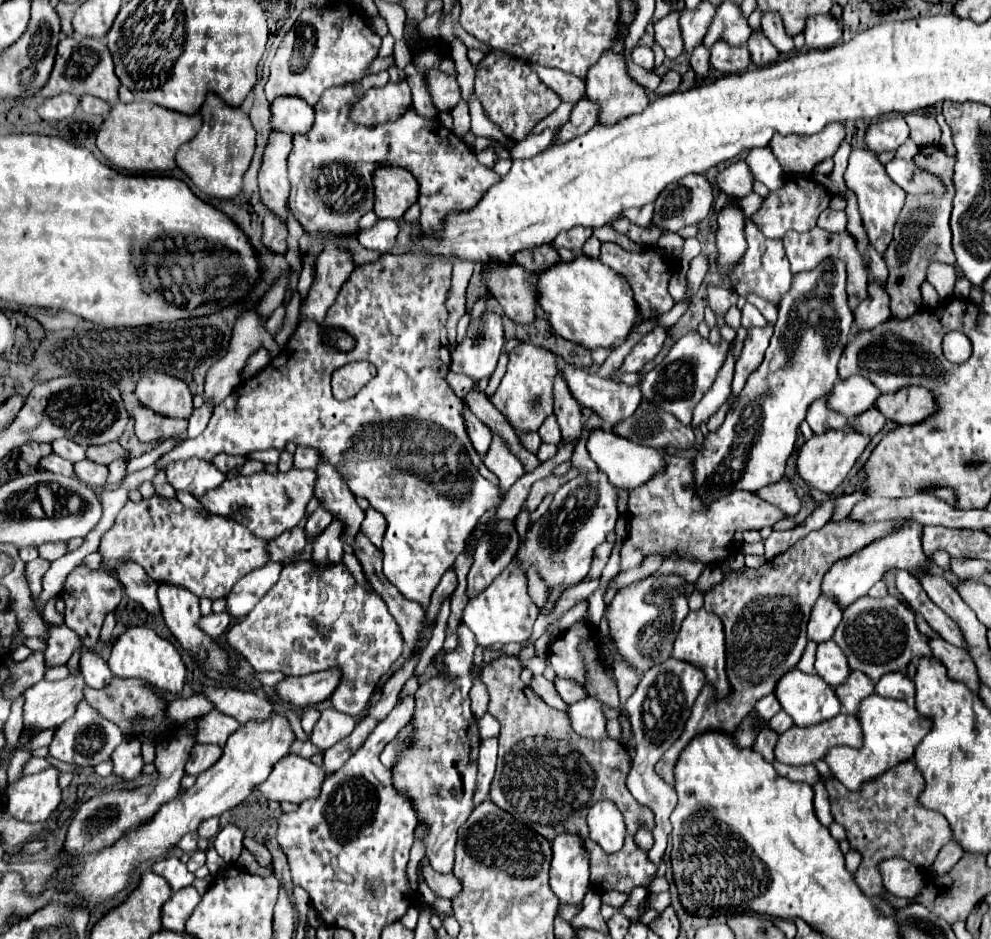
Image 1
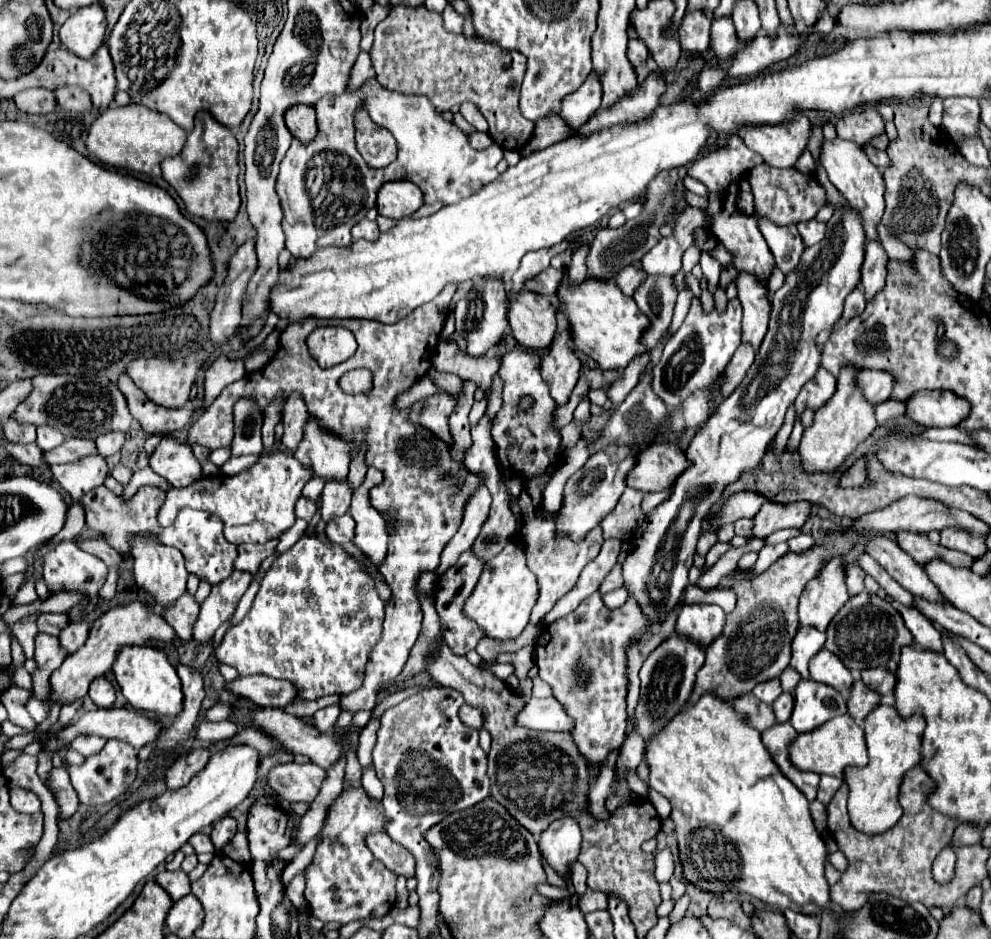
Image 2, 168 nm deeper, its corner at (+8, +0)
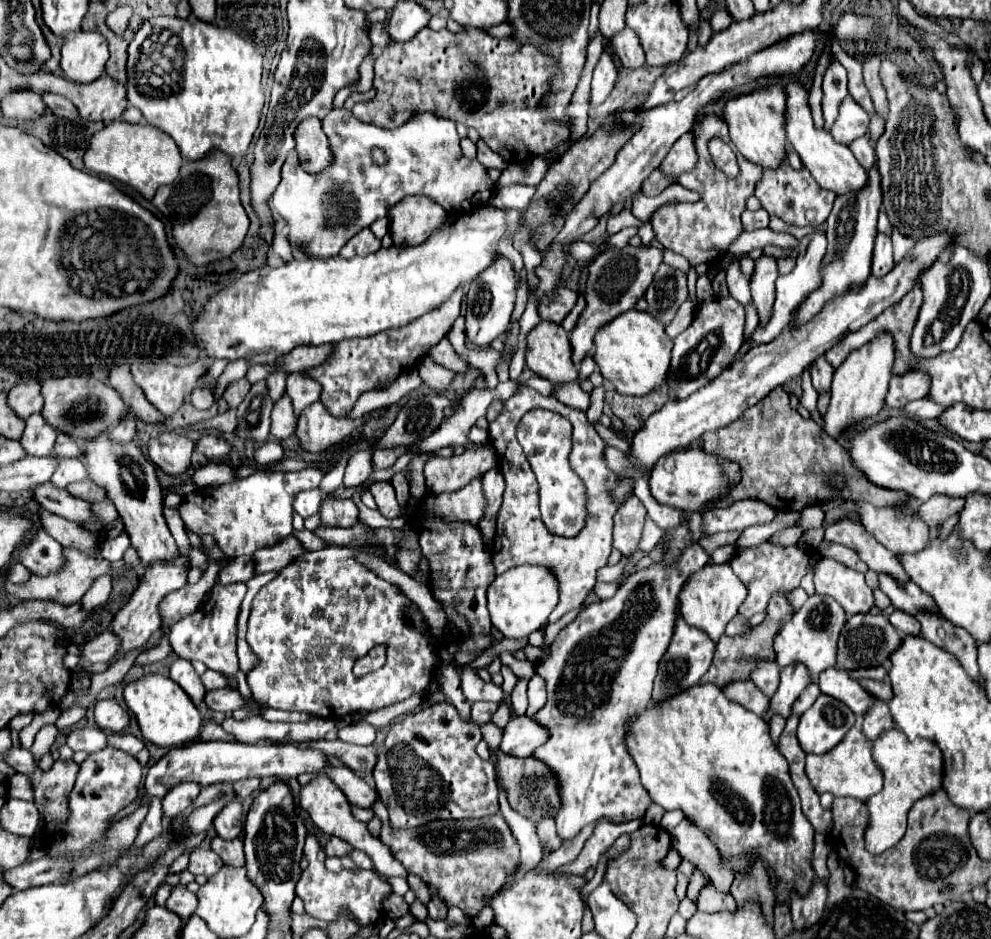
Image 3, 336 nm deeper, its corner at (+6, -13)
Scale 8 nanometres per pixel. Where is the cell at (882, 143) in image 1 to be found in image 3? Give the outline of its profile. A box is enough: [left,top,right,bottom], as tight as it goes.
[831,95,869,145]

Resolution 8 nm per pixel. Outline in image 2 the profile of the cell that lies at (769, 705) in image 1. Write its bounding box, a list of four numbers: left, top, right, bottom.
[753,678,781,704]

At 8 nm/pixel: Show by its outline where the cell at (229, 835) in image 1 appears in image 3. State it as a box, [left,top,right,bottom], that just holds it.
[215,803,241,839]

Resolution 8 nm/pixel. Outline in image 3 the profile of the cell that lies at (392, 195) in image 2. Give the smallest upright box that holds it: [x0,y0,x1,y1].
[389,195,447,247]

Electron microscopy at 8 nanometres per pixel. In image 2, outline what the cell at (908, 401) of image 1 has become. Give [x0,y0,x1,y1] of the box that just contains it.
[907,390,971,428]

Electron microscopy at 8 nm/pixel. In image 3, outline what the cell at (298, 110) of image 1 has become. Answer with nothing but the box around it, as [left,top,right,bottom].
[295,117,333,173]

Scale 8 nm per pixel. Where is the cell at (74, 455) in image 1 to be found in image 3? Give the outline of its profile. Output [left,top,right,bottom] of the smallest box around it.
[21,413,57,457]

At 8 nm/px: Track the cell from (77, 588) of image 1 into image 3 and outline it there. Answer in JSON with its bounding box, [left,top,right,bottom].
[19,529,65,575]

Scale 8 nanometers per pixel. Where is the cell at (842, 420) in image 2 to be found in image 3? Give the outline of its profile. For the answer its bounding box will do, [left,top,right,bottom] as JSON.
[823,333,893,439]

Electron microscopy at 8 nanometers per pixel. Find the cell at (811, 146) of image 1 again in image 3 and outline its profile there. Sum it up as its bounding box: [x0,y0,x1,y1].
[725,87,787,169]

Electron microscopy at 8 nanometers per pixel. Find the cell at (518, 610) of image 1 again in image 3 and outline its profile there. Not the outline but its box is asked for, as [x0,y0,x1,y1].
[487,565,559,639]

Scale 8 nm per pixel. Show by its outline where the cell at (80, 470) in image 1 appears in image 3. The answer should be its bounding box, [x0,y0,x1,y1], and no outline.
[51,459,89,489]

